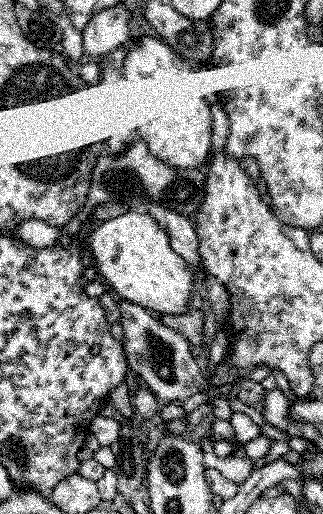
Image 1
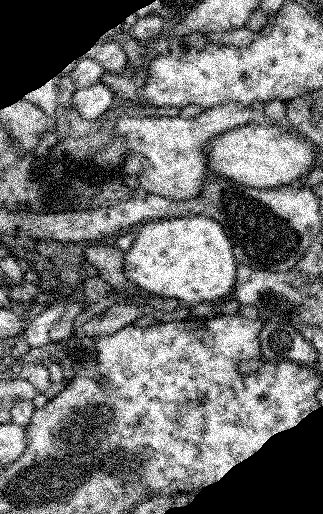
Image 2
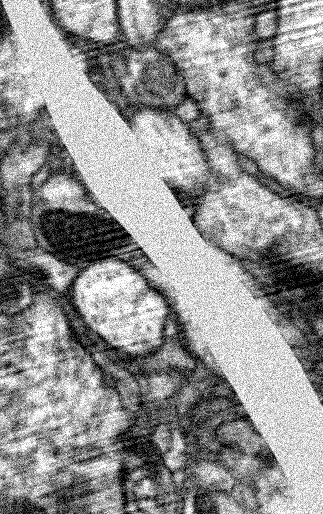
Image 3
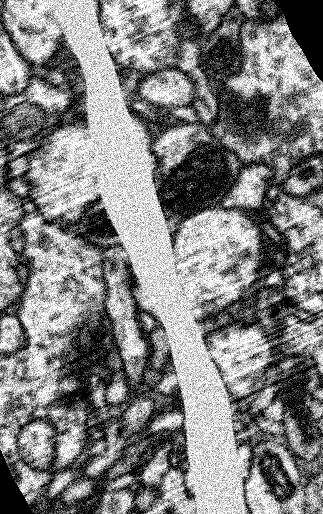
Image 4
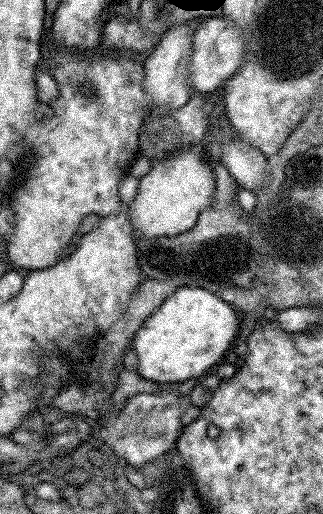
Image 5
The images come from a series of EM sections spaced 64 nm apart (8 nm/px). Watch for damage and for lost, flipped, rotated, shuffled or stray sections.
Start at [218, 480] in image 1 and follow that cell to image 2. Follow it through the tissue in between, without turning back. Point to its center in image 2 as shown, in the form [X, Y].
[3, 324]

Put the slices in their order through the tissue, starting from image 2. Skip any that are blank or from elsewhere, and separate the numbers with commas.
2, 3, 4, 5, 1

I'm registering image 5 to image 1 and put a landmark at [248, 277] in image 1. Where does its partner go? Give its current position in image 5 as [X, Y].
[79, 323]

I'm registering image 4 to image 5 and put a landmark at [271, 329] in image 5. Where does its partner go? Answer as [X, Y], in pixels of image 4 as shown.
[283, 205]

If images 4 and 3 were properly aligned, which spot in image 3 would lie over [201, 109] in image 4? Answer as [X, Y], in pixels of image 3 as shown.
[24, 187]

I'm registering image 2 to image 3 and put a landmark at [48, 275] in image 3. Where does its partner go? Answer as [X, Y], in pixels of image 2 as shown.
[260, 294]

